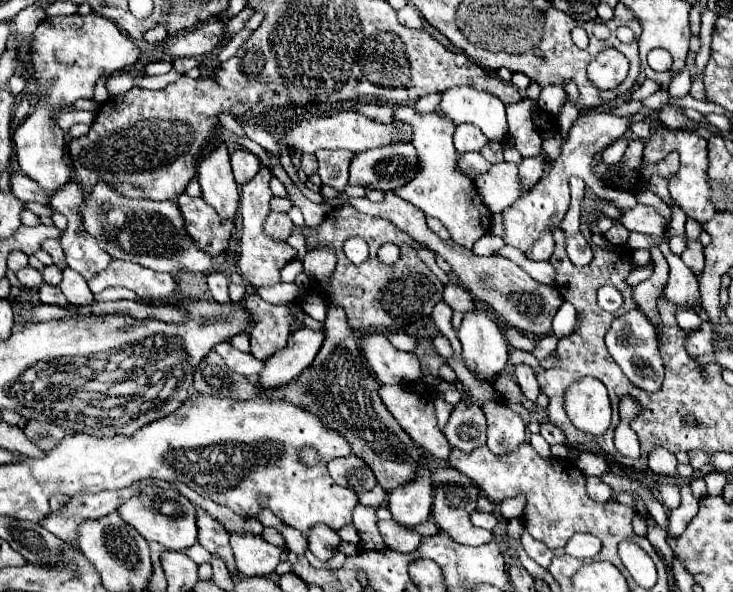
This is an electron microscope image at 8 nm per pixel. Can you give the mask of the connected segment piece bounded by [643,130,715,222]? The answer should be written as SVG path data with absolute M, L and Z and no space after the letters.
M657 130L645 144L643 158L645 158L645 162L659 162L671 150L677 150L681 154L679 174L675 178L671 178L671 182L669 182L671 198L683 208L683 212L689 218L693 218L697 222L711 218L715 214L715 208L709 202L709 186L707 186L707 176L705 176L707 174L707 142L687 130Z

